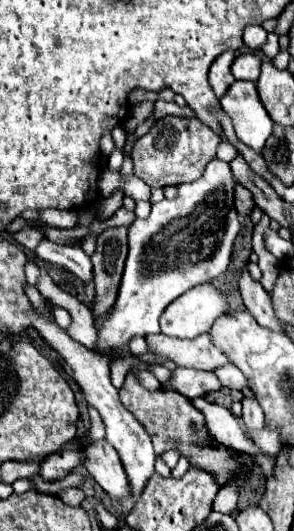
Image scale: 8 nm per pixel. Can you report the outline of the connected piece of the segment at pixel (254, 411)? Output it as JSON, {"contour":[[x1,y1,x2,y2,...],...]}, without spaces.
{"contour":[[243,398,241,404,243,404,241,418,243,418,247,430,261,430,263,422,265,422,265,416,263,416,263,410,261,410,259,402,255,398]]}

